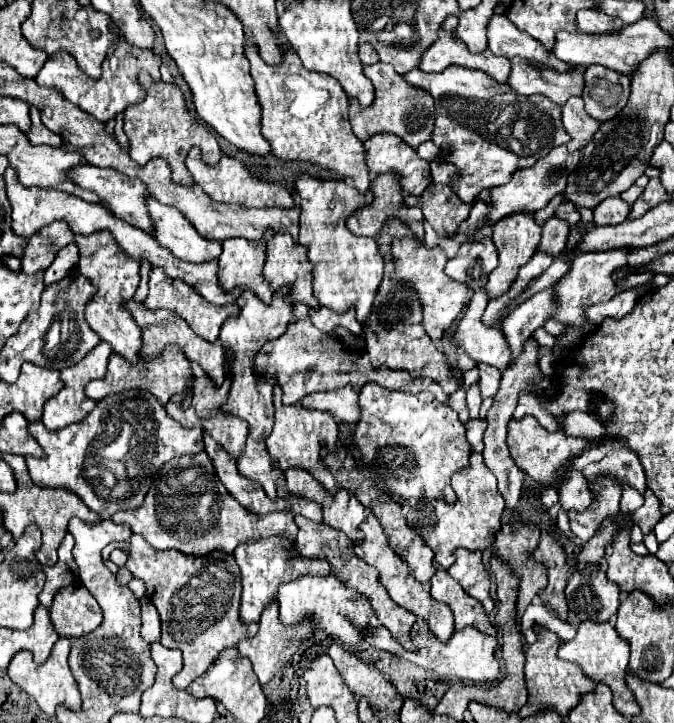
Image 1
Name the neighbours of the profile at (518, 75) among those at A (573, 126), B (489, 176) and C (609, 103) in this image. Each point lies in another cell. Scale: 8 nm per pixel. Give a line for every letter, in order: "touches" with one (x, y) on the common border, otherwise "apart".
A: touches (568, 98)
B: touches (533, 94)
C: touches (583, 81)

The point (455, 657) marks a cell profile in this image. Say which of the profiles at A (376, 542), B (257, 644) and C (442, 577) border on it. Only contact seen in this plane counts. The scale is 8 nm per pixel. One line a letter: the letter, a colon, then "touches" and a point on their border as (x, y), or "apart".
A: touches (433, 633)
B: apart
C: touches (477, 630)

